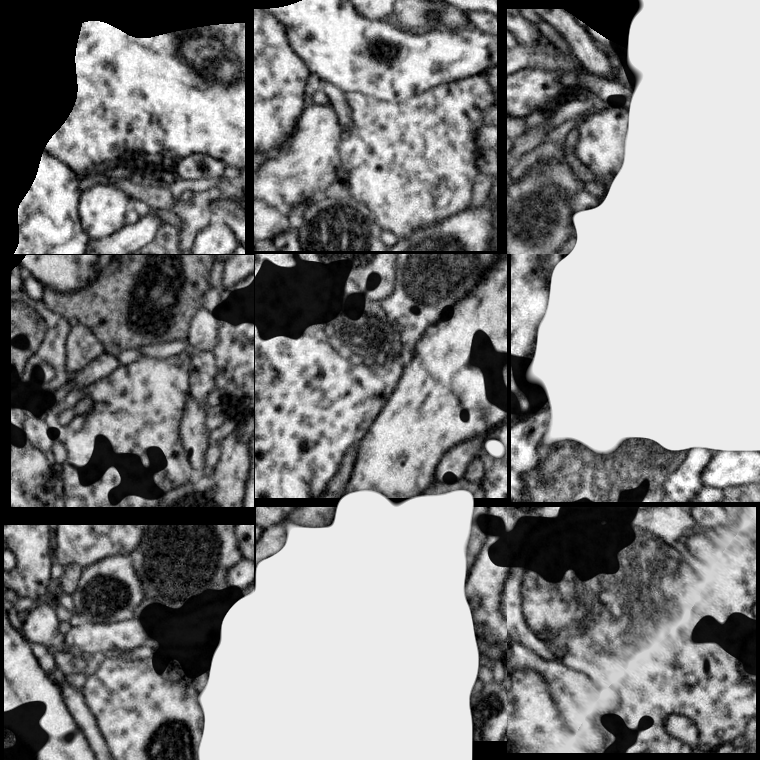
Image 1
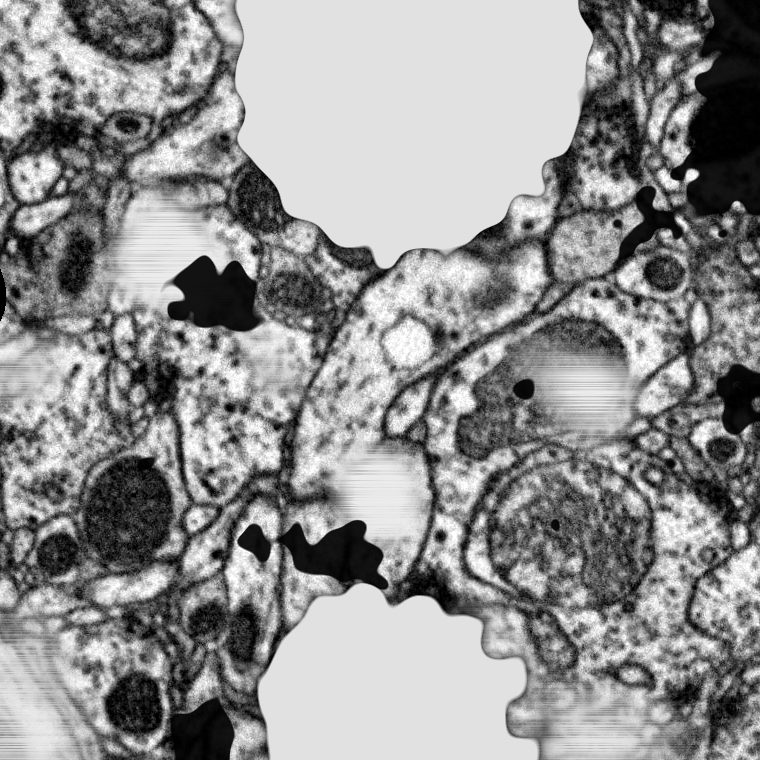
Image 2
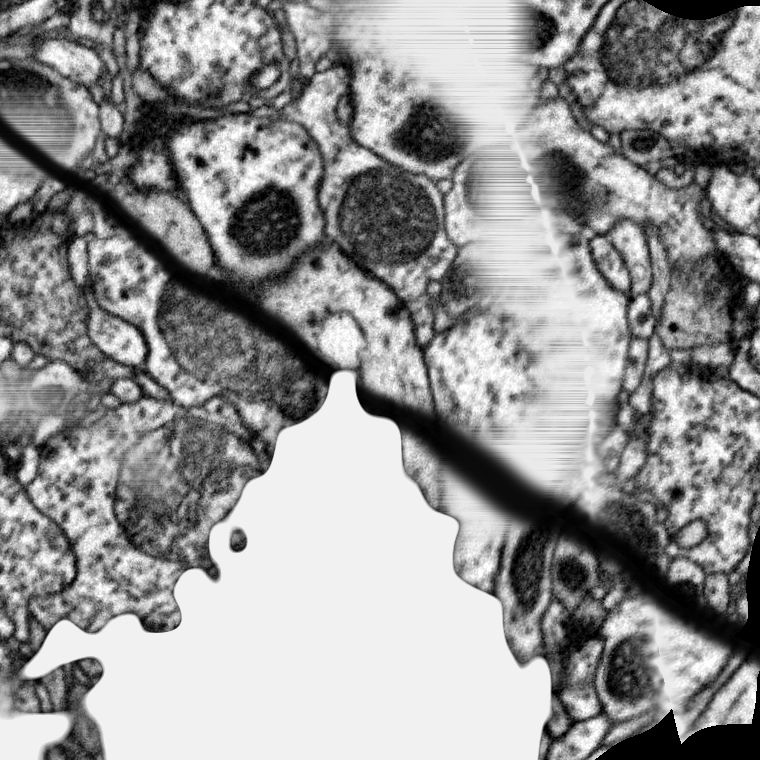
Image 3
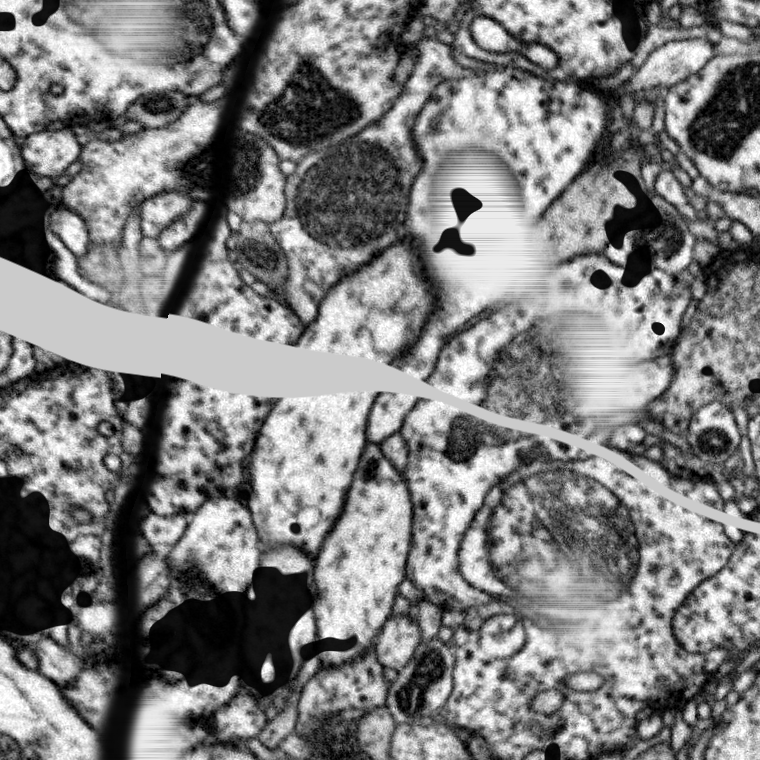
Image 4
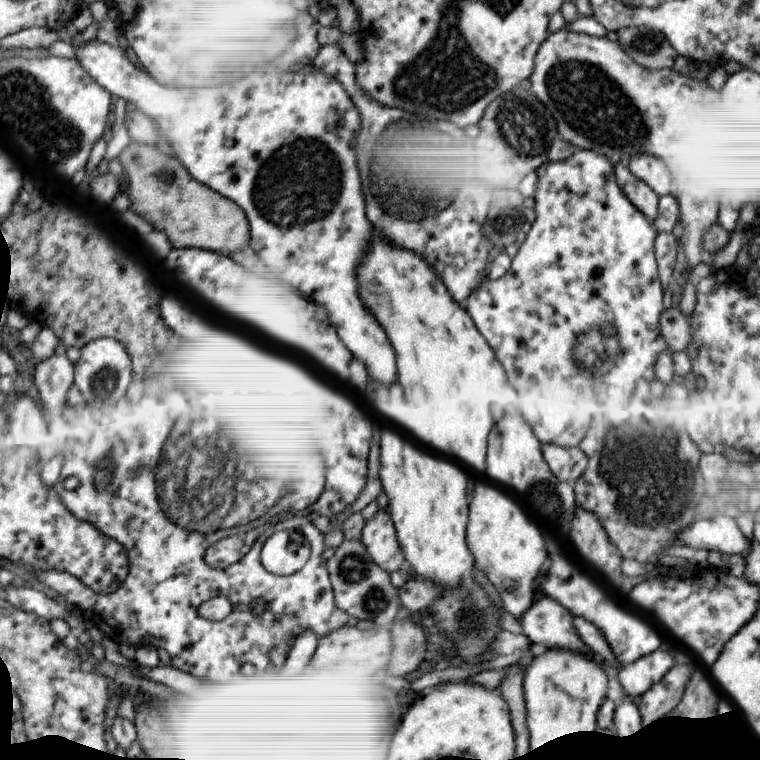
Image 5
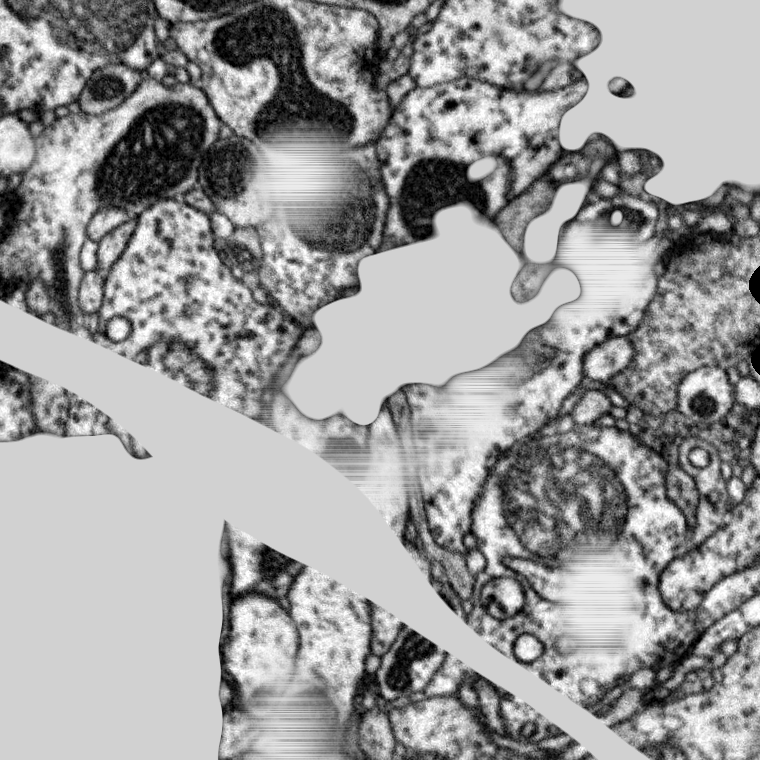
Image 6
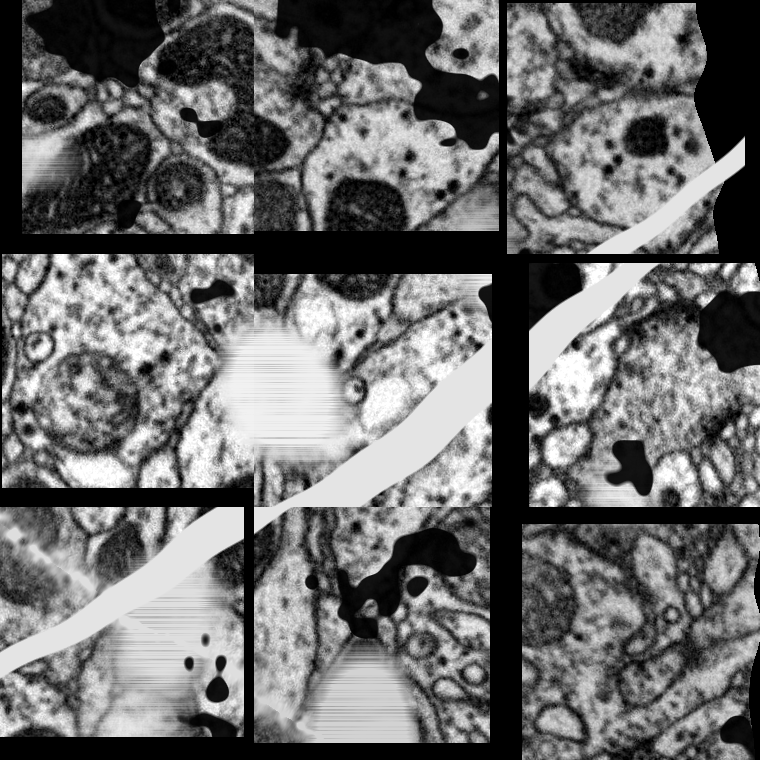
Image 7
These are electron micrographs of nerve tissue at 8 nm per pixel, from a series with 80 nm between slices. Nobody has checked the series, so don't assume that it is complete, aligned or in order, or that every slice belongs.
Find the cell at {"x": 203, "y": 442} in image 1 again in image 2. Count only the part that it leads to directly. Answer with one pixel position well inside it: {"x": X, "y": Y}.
{"x": 120, "y": 377}

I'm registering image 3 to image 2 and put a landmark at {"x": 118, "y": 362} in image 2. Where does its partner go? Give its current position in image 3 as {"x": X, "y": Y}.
{"x": 636, "y": 395}

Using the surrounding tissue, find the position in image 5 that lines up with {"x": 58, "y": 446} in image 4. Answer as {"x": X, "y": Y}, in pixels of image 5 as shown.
{"x": 746, "y": 364}

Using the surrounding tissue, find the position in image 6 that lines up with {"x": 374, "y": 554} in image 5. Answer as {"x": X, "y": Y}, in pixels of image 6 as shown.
{"x": 396, "y": 639}

